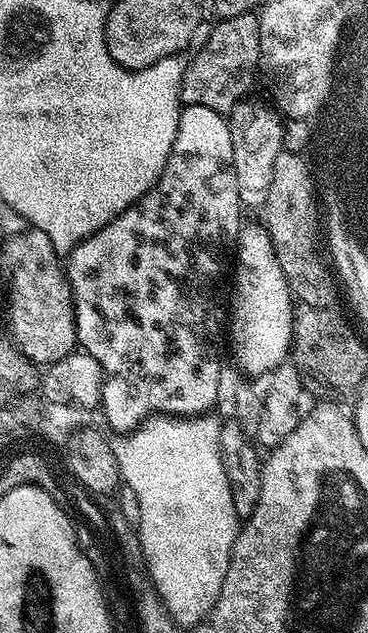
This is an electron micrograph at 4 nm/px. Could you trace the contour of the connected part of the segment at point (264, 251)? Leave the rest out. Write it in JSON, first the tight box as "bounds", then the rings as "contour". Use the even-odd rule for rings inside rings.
{"bounds":[227,224,295,377],"contour":[[[244,224],[235,244],[235,255],[236,251],[233,316],[227,319],[227,335],[233,338],[233,355],[237,358],[238,367],[249,377],[254,377],[277,367],[274,363],[266,363],[265,358],[272,355],[283,361],[290,358],[295,298],[264,224]],[[248,355],[253,356],[252,363],[249,363]]]}

